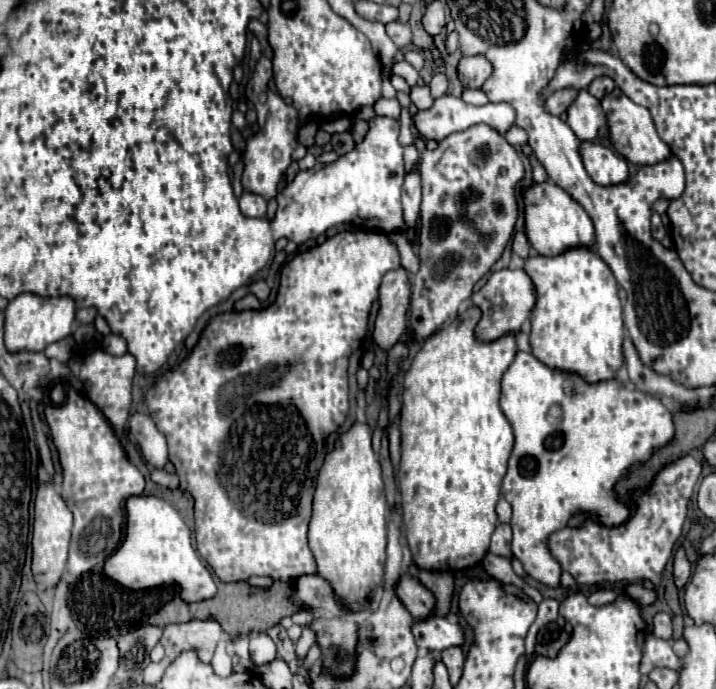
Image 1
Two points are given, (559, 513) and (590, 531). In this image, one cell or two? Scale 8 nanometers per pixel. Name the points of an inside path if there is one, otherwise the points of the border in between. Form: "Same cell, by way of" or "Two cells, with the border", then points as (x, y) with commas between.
Two cells, with the border (563, 571), (560, 561), (552, 554), (548, 542), (553, 533), (559, 532), (564, 528), (568, 528)

